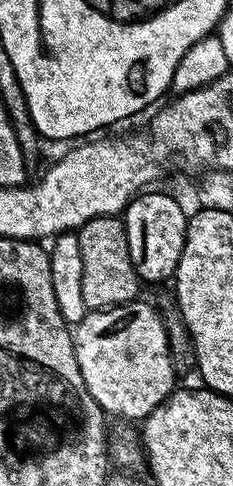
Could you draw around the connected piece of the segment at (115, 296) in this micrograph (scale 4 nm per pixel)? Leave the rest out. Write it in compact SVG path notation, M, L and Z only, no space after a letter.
M119 215L99 216L86 222L78 230L80 249L82 250L82 302L86 302L89 310L116 308L121 304L131 304L137 299L136 291L142 287L136 275L136 267L130 258L128 231Z

